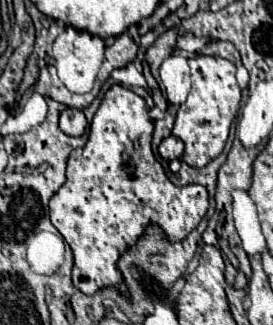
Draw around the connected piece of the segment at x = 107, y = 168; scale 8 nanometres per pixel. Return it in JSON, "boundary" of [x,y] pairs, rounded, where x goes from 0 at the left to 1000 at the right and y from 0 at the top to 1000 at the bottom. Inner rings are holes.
{"boundary":[[[407,265],[341,357],[326,431],[304,455],[304,474],[289,486],[253,486],[245,560],[179,622],[187,683],[260,757],[275,788],[267,880],[304,905],[348,905],[385,880],[421,880],[458,898],[458,874],[436,831],[421,825],[421,806],[480,751],[495,751],[531,702],[546,689],[582,689],[626,738],[670,738],[700,708],[722,702],[766,640],[766,597],[736,566],[692,566],[656,578],[619,560],[590,498],[553,462],[553,425],[560,369],[546,363],[546,332],[531,308],[451,265]]]}

